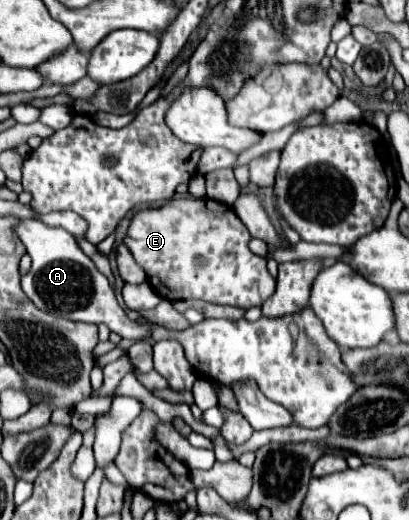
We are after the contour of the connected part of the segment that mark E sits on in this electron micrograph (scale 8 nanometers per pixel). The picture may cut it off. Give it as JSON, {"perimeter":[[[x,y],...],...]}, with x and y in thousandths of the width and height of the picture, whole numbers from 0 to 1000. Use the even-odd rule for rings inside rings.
{"perimeter":[[[438,379],[413,383],[399,398],[345,402],[325,410],[301,467],[315,475],[325,498],[350,513],[364,548],[389,571],[413,579],[491,575],[506,583],[550,583],[604,598],[614,590],[643,587],[643,579],[653,579],[672,560],[672,537],[653,521],[653,502],[619,490],[604,475],[614,460],[614,448],[560,394],[545,394],[511,379]]]}

